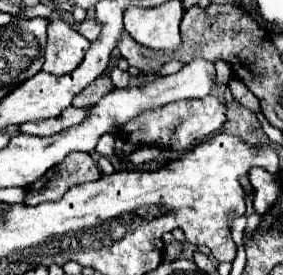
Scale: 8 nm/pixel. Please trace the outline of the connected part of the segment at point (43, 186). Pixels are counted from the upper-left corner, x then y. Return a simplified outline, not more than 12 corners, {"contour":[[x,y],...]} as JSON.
{"contour":[[74,153],[26,189],[26,205],[58,201],[100,179],[88,153]]}

